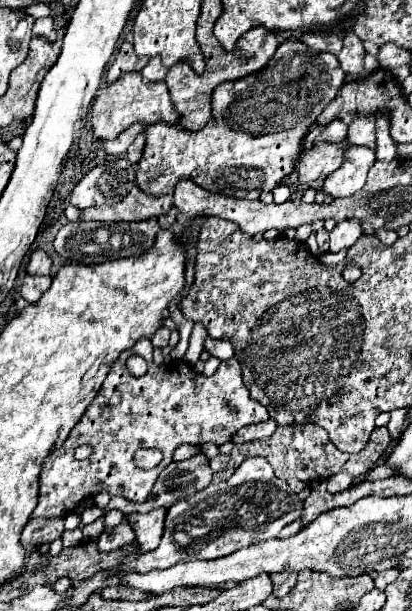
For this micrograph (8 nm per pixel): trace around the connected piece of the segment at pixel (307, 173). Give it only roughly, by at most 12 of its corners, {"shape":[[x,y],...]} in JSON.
{"shape":[[348,141],[302,149],[288,187],[326,179],[342,163]]}

